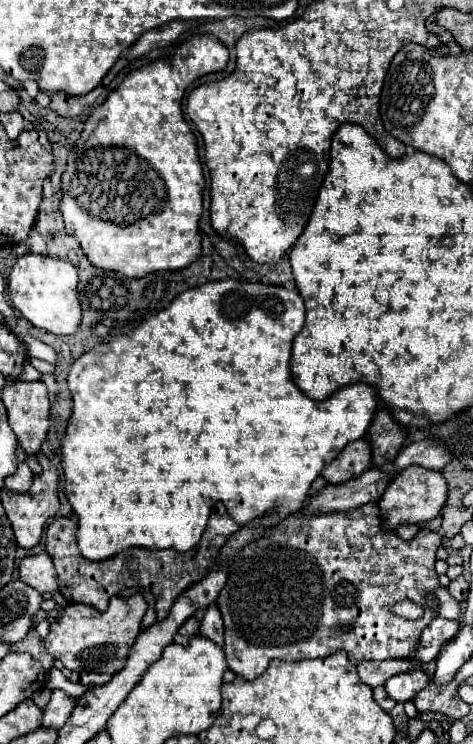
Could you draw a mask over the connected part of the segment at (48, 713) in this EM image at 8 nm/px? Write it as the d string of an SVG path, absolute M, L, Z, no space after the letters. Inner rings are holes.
M54 690L50 702L48 702L46 710L44 710L44 722L42 722L42 726L62 728L66 724L66 720L70 718L74 706L76 706L76 698L68 696L62 690Z

